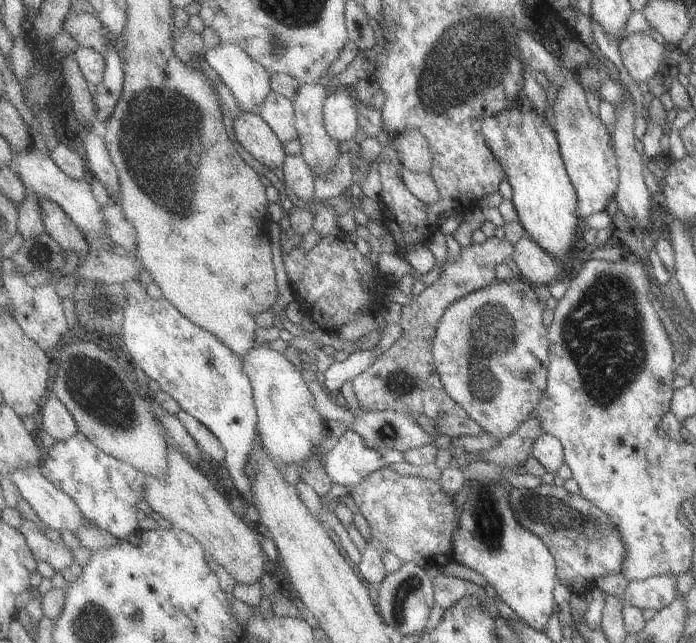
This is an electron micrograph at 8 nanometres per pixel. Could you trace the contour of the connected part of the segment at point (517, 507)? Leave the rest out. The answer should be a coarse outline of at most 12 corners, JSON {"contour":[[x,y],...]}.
{"contour":[[512,487],[520,524],[586,595],[620,573],[622,538],[578,493]]}

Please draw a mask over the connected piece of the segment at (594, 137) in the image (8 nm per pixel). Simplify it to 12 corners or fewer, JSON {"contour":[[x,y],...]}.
{"contour":[[570,71],[554,130],[581,219],[606,208],[618,167],[606,124]]}

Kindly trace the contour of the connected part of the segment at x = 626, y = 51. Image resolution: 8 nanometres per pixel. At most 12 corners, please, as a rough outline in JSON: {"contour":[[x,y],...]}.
{"contour":[[628,33],[619,42],[624,68],[650,82],[666,44],[655,34]]}

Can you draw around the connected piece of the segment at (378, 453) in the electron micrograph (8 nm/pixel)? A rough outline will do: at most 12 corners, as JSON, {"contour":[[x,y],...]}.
{"contour":[[348,429],[325,455],[326,470],[353,490],[405,452],[368,446]]}

